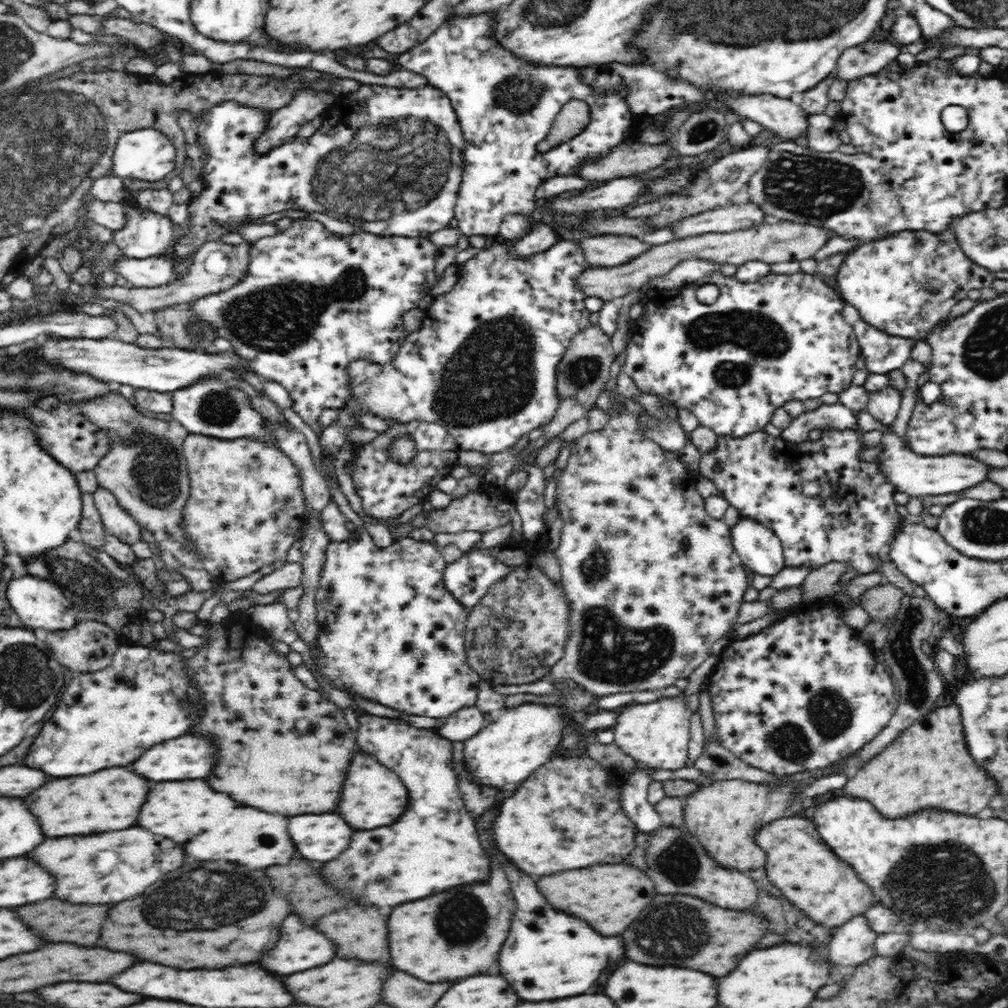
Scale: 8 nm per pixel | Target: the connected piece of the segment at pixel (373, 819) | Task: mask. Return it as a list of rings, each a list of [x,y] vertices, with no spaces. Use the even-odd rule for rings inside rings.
[[[366,751],[354,755],[336,810],[352,828],[372,830],[374,826],[390,826],[390,822],[394,822],[394,818],[398,818],[402,810],[407,810],[407,805],[406,785],[403,785],[402,779],[393,770],[382,765],[374,755],[369,755]]]

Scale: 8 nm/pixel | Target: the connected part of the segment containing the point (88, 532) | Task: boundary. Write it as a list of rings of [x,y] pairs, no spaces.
[[[81,492],[82,518],[78,522],[78,536],[82,542],[88,542],[96,550],[103,550],[104,530],[101,514],[98,512],[91,493]]]

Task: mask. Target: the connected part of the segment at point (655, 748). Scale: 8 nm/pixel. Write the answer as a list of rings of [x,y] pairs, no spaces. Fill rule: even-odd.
[[[711,654],[692,674],[687,678],[688,684],[685,690],[680,691],[675,697],[660,695],[657,700],[646,704],[634,704],[620,712],[618,720],[612,725],[614,733],[613,742],[626,754],[640,765],[654,769],[678,770],[688,760],[688,741],[690,740],[690,716],[692,712],[688,708],[687,700],[693,694],[700,692],[702,684],[707,681],[708,674],[719,660],[719,657]]]

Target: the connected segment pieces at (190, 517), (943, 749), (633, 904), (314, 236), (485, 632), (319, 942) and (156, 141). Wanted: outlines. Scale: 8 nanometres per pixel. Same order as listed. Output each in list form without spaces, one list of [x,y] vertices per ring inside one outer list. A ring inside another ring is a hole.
[[[189,434],[186,441],[183,443],[183,453],[187,460],[187,473],[190,481],[190,496],[186,501],[184,514],[185,530],[191,539],[194,539],[194,545],[197,546],[198,556],[202,560],[202,567],[205,568],[218,583],[233,582],[238,579],[245,578],[260,572],[264,566],[273,565],[272,571],[282,568],[284,565],[291,566],[288,562],[288,551],[292,548],[295,542],[300,542],[302,538],[302,528],[305,525],[307,516],[307,506],[303,493],[303,485],[299,469],[290,460],[287,454],[284,454],[276,445],[260,441],[260,439],[235,439],[221,440],[213,437],[206,437],[200,434]]]
[[[944,706],[918,718],[882,754],[864,764],[844,786],[844,794],[872,802],[884,818],[900,818],[924,808],[978,814],[998,790],[994,790],[990,774],[970,762],[958,706]]]
[[[602,864],[586,870],[552,874],[540,878],[538,888],[554,908],[586,920],[596,932],[606,936],[622,934],[622,930],[626,930],[626,926],[630,926],[656,896],[652,880],[638,868],[626,864]]]
[[[293,220],[292,228],[290,230],[284,230],[284,232],[280,232],[278,236],[270,236],[265,238],[260,238],[259,240],[254,242],[254,246],[252,246],[252,250],[250,250],[249,259],[250,264],[248,265],[247,275],[238,283],[235,284],[232,288],[228,290],[217,292],[216,294],[211,294],[210,296],[199,298],[190,306],[192,308],[192,315],[199,321],[205,321],[208,325],[212,326],[212,332],[216,334],[216,338],[230,340],[232,342],[232,346],[234,349],[234,355],[239,357],[239,360],[244,360],[247,362],[247,365],[254,370],[254,373],[263,380],[273,380],[274,382],[278,382],[281,384],[286,391],[288,392],[290,398],[292,399],[292,404],[290,408],[302,418],[304,424],[309,426],[311,430],[317,435],[319,440],[322,440],[323,430],[326,427],[323,427],[320,424],[319,418],[322,412],[326,410],[326,408],[340,408],[343,407],[346,402],[349,401],[349,397],[352,396],[352,379],[349,378],[349,372],[347,369],[349,368],[350,362],[357,360],[366,360],[368,362],[374,362],[375,365],[384,365],[387,362],[390,362],[392,358],[397,356],[397,350],[404,345],[407,332],[405,327],[403,326],[403,316],[406,312],[412,310],[412,308],[418,308],[418,302],[420,302],[420,298],[429,294],[432,286],[435,284],[437,280],[437,274],[435,271],[435,264],[437,258],[437,250],[438,247],[428,239],[428,237],[416,237],[416,238],[406,238],[406,237],[382,237],[382,235],[374,235],[372,233],[362,231],[362,234],[354,234],[354,236],[336,236],[335,233],[326,232],[326,228],[324,225],[320,224],[319,221],[316,220]]]
[[[535,560],[511,566],[505,578],[490,586],[467,616],[463,637],[470,668],[480,674],[482,680],[490,680],[492,685],[528,684],[541,680],[563,657],[563,647],[571,635],[570,611],[561,582],[552,581]]]
[[[292,914],[280,924],[278,946],[274,950],[266,952],[260,960],[260,964],[262,964],[262,968],[276,972],[276,974],[294,974],[294,972],[310,970],[310,966],[322,966],[322,962],[330,962],[332,958],[334,958],[334,946],[330,946],[330,940],[322,932],[318,932],[310,926],[304,926],[302,920],[296,914]]]
[[[154,129],[133,130],[117,140],[113,152],[113,174],[122,180],[160,180],[174,170],[176,157],[175,146],[165,134]]]

